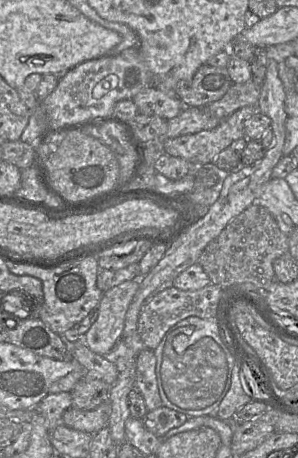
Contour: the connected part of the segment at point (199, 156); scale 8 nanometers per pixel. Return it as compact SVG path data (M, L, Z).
M258 103L235 111L213 129L167 139L164 152L180 157L193 166L212 164L214 158L233 141L244 138L244 121L259 112Z

